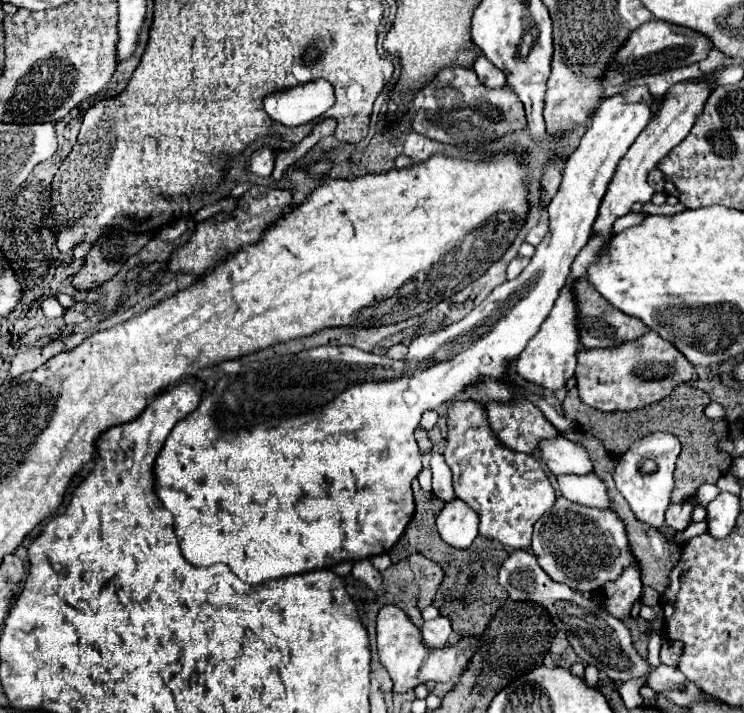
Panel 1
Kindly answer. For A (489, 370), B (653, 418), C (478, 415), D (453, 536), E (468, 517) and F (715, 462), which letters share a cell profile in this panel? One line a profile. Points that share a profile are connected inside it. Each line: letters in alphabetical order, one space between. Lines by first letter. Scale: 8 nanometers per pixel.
A
B F
C
D E

